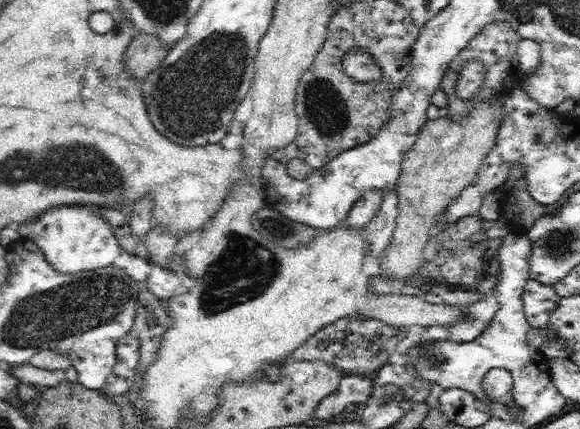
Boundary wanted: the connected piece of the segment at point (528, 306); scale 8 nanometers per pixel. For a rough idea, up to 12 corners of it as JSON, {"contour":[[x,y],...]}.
{"contour":[[529,278],[523,298],[534,329],[550,323],[560,297],[552,286]]}

